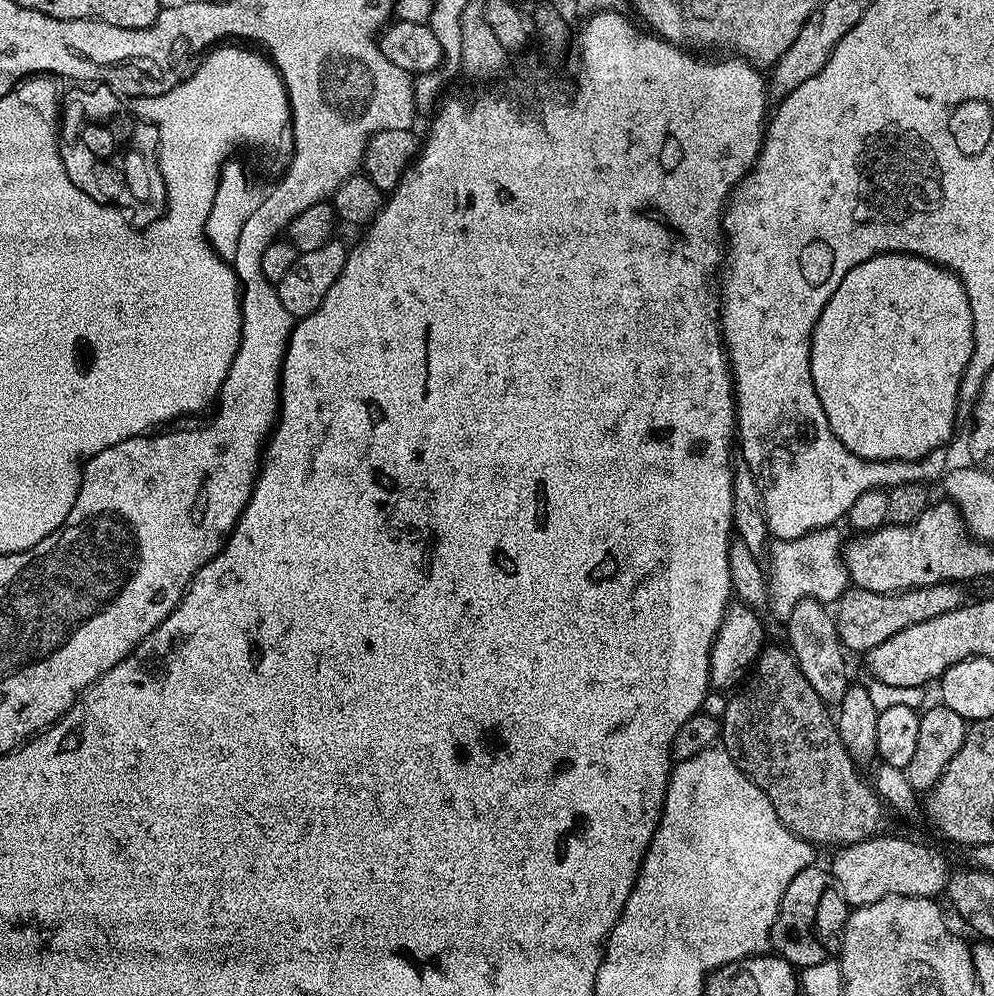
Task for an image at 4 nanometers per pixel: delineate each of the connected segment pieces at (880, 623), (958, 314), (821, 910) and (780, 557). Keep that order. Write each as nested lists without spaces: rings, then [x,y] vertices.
[[[945,582],[932,584],[929,588],[911,588],[909,592],[878,594],[855,586],[849,587],[849,592],[834,607],[840,640],[849,653],[866,654],[874,646],[886,642],[886,638],[894,638],[894,634],[906,630],[906,626],[938,618],[938,614],[946,614],[963,605],[966,597],[960,588],[963,587],[959,583]]]
[[[881,252],[880,255],[854,266],[854,270],[850,270],[846,278],[838,282],[838,290],[830,294],[830,302],[826,302],[814,326],[810,346],[810,374],[814,378],[818,402],[822,402],[822,410],[826,410],[830,430],[834,430],[838,442],[842,442],[842,446],[846,446],[850,454],[863,460],[923,460],[932,452],[943,449],[943,444],[951,438],[952,431],[956,428],[956,403],[960,400],[960,383],[966,380],[973,350],[974,314],[970,310],[970,298],[959,276],[955,276],[949,268],[927,260],[925,256],[912,256],[908,252]]]
[[[813,866],[802,870],[794,882],[786,886],[782,902],[778,906],[778,918],[772,927],[771,951],[797,969],[826,962],[840,951],[840,938],[848,921],[850,906],[827,867]]]
[[[840,526],[818,528],[802,538],[771,541],[772,573],[770,570],[766,576],[770,612],[780,618],[787,618],[796,603],[815,597],[819,588],[836,588],[839,584],[849,583],[848,568],[844,565],[842,555],[842,545],[846,540],[842,529]]]

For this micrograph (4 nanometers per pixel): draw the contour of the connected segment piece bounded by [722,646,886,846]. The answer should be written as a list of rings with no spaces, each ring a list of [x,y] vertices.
[[[765,647],[736,694],[736,697],[729,699],[722,719],[722,747],[748,775],[750,782],[754,782],[754,786],[767,794],[778,818],[795,836],[813,846],[843,846],[868,840],[881,831],[880,823],[884,820],[885,805],[877,796],[873,785],[860,777],[861,769],[852,755],[844,749],[835,719],[825,707],[822,698],[814,694],[814,686],[806,682],[802,670],[787,647]]]

